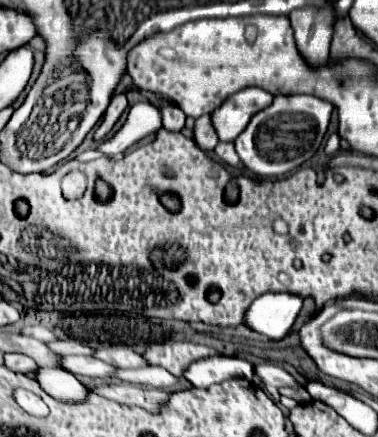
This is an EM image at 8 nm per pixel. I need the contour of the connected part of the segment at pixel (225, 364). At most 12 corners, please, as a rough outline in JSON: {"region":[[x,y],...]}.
{"region":[[228,356],[202,358],[184,378],[210,388],[230,378],[252,380],[252,364]]}

